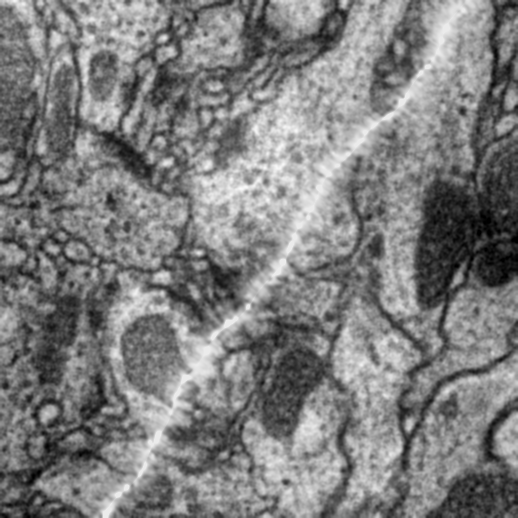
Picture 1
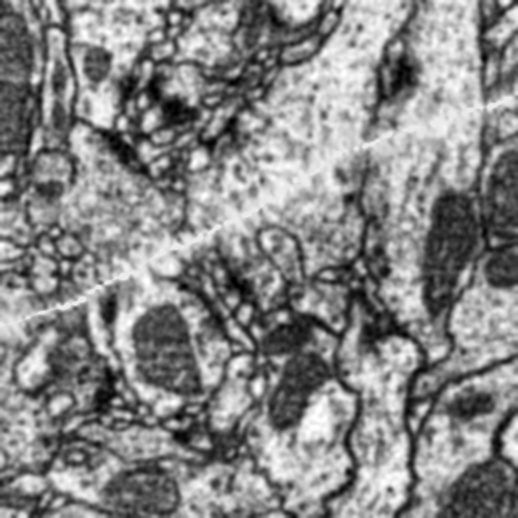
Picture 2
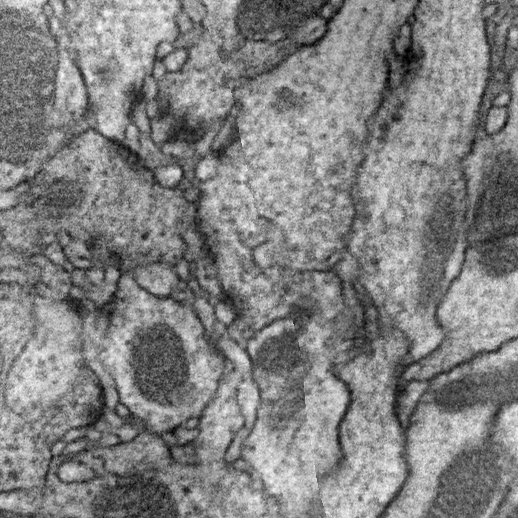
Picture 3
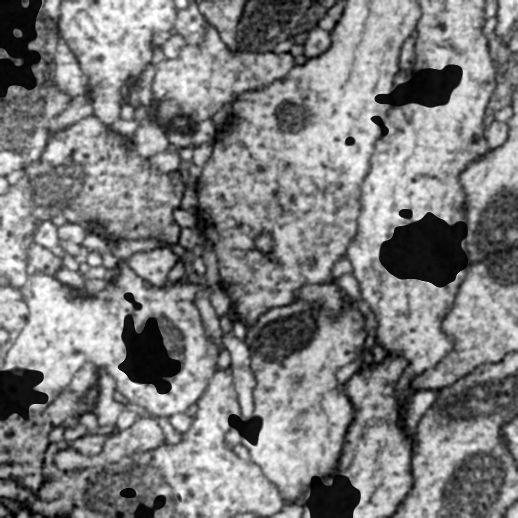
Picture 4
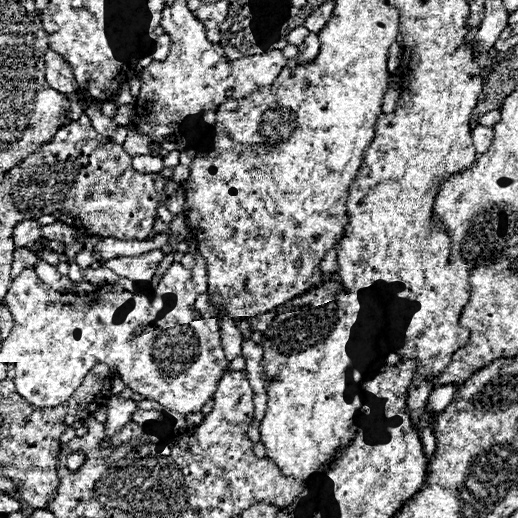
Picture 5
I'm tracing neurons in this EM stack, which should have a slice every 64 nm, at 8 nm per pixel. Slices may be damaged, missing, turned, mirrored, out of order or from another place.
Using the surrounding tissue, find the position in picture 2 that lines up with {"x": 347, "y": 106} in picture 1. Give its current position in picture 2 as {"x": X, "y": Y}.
{"x": 342, "y": 104}

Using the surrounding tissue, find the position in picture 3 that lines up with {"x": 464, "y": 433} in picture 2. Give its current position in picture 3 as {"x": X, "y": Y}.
{"x": 453, "y": 423}

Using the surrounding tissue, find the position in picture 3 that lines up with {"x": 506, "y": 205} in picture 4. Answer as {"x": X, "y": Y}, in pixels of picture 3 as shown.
{"x": 503, "y": 192}

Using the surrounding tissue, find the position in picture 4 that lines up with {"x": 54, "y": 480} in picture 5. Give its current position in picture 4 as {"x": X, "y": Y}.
{"x": 41, "y": 483}

